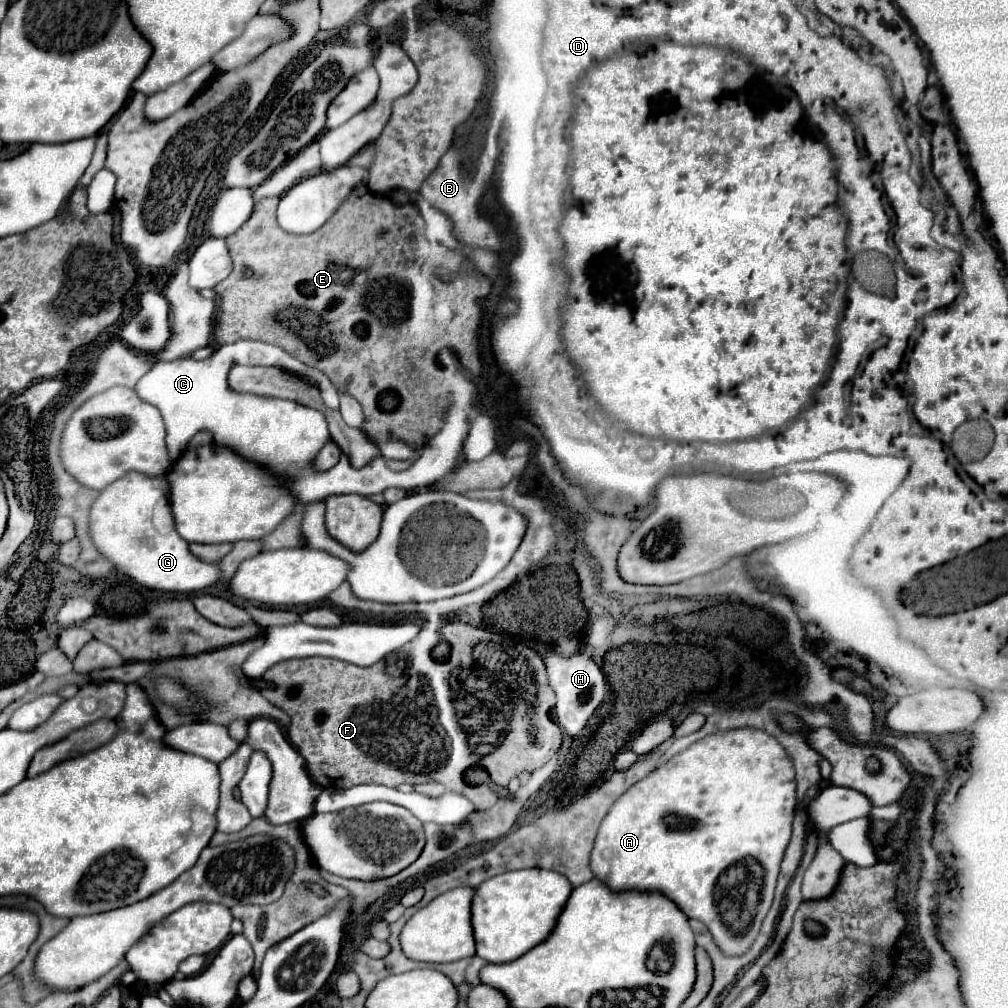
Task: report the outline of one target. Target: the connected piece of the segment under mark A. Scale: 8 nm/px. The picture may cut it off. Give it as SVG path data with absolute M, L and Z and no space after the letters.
M751 728L709 734L635 782L615 800L599 826L591 870L615 892L657 890L665 894L689 918L701 920L725 954L745 954L771 908L779 866L791 840L795 806L795 768L787 758L787 750L771 734Z

